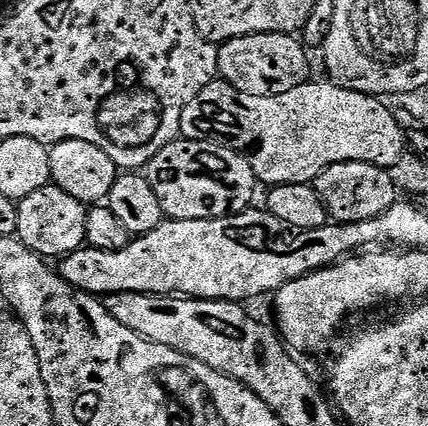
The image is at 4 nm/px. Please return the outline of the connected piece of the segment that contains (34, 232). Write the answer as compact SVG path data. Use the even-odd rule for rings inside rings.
M48 184L45 188L37 188L37 192L29 192L29 196L18 199L17 205L17 237L33 253L48 260L59 260L72 254L74 250L84 249L87 241L85 224L88 207L69 196L69 192L65 192L60 186Z

